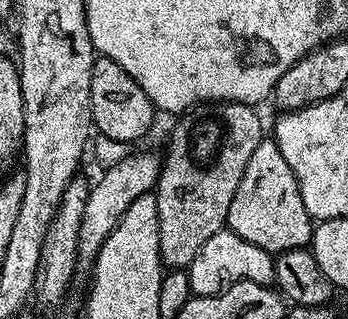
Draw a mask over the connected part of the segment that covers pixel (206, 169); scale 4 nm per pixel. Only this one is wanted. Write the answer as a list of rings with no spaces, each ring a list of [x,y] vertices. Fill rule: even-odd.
[[[215,101],[195,105],[177,118],[178,126],[170,133],[166,157],[161,158],[162,172],[158,175],[154,193],[156,211],[160,215],[160,255],[167,270],[185,270],[200,254],[208,239],[227,228],[226,220],[228,207],[232,207],[232,195],[236,195],[236,187],[240,187],[240,179],[244,176],[244,167],[248,167],[248,158],[252,156],[252,151],[256,151],[258,144],[264,140],[258,111],[253,105]]]

